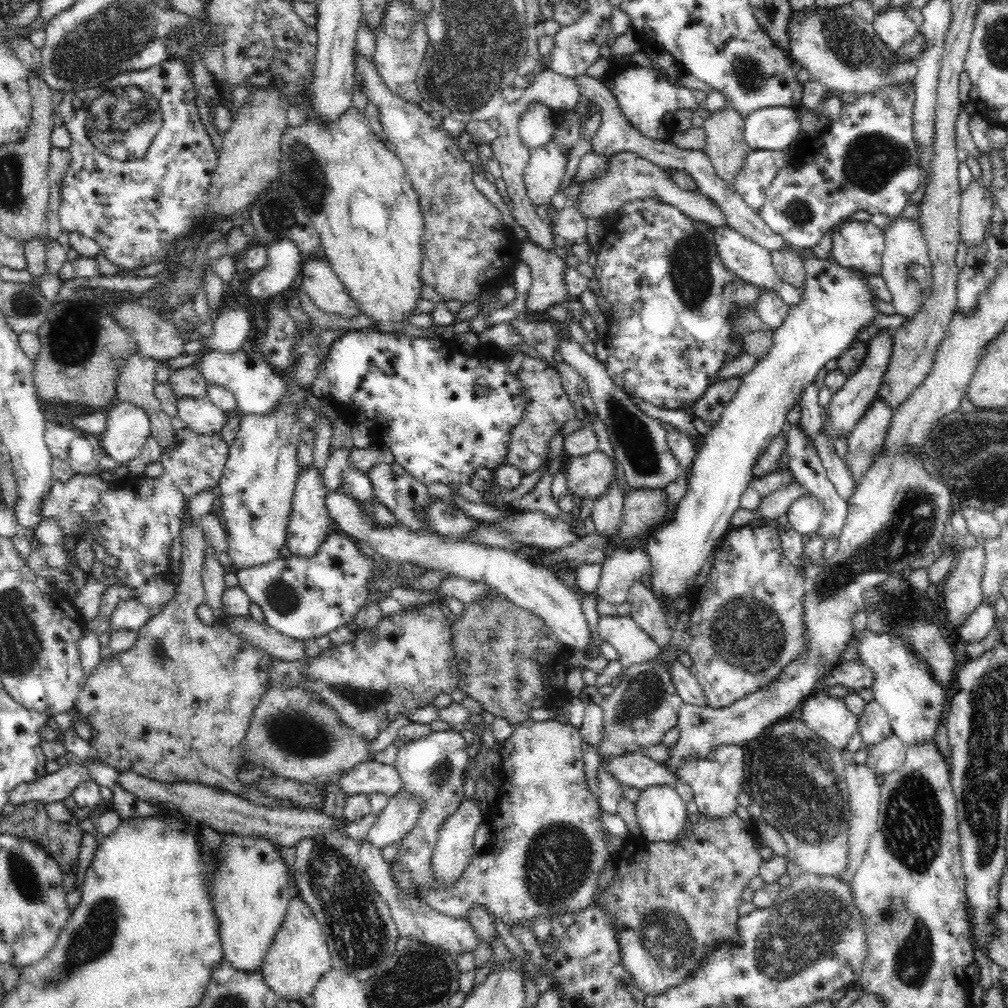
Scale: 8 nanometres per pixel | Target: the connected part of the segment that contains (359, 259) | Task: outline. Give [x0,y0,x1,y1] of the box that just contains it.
[278,106,425,336]

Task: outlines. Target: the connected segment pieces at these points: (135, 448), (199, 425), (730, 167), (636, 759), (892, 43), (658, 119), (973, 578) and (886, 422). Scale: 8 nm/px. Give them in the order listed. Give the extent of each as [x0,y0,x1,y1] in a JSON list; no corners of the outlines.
[[99,402,151,465],[176,397,228,436],[704,108,752,190],[604,752,676,790],[873,9,919,51],[604,65,703,140],[944,542,985,628],[846,398,894,486]]

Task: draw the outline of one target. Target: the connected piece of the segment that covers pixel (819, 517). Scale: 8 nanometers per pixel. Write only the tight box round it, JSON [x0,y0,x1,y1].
[789,496,824,536]

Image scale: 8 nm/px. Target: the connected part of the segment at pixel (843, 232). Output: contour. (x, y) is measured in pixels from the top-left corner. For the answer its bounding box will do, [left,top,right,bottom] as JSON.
[829,219,884,276]

